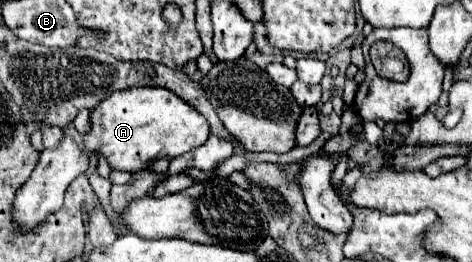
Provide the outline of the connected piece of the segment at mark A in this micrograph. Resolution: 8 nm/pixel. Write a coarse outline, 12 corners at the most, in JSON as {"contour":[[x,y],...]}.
{"contour":[[164,88],[110,94],[82,134],[112,170],[202,146],[206,118]]}

